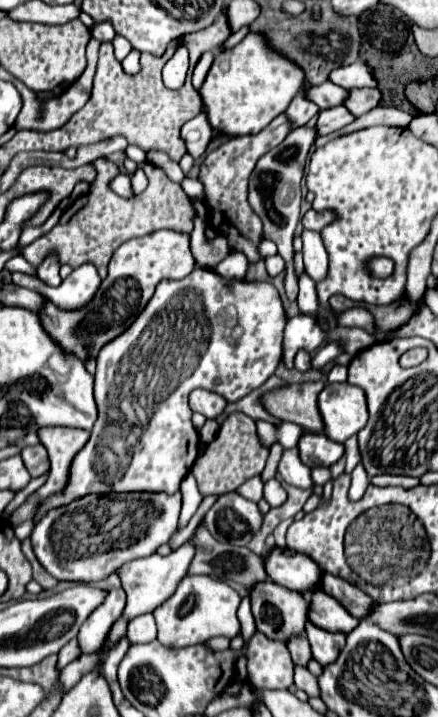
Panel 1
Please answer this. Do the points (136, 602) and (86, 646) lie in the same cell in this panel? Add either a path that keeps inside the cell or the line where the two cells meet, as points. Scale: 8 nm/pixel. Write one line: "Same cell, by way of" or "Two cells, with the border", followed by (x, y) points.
Two cells, with the border (98, 654), (103, 644), (106, 643), (107, 634), (111, 631), (111, 626), (121, 617), (123, 610), (126, 608), (126, 592), (122, 589)

